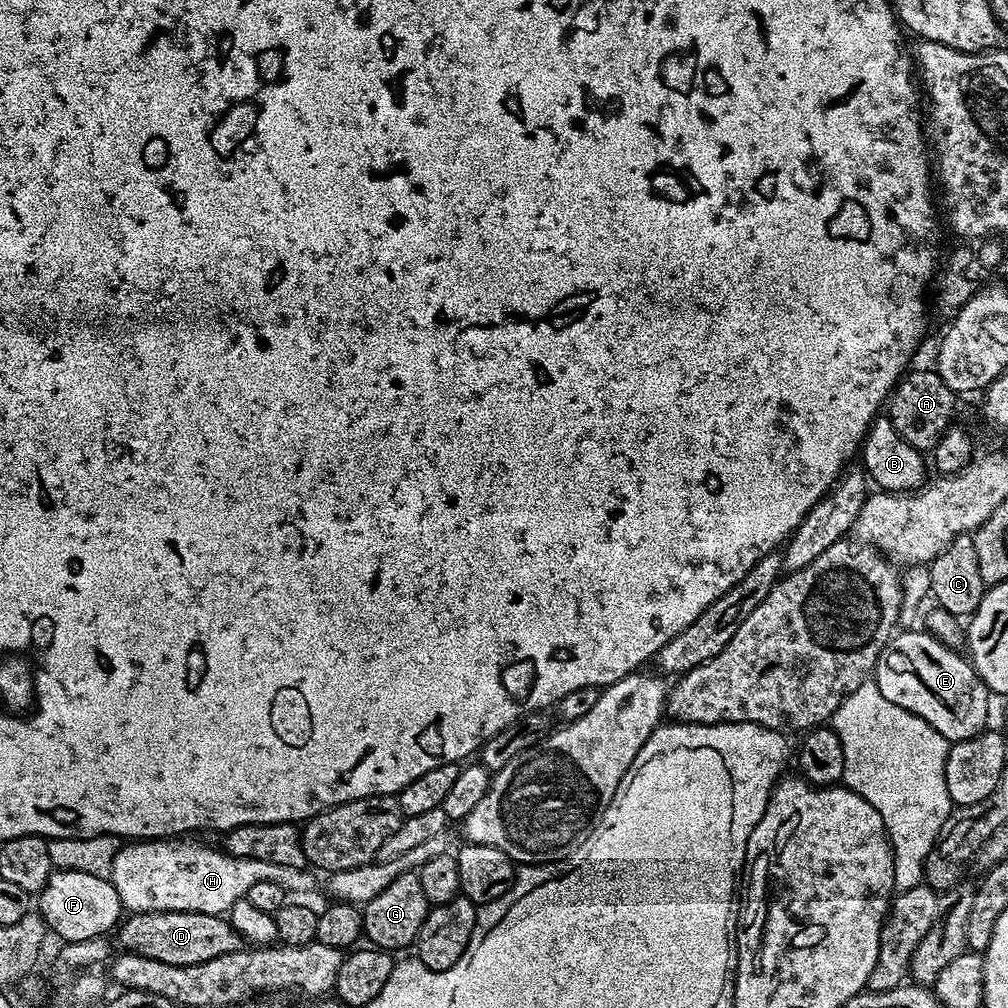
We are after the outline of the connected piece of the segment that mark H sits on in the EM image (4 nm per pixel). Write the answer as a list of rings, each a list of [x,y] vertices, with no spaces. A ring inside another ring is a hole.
[[[192,838],[125,843],[114,854],[110,867],[110,879],[121,905],[129,913],[201,912],[218,916],[228,913],[236,900],[245,899],[250,886],[259,880],[282,881],[289,893],[304,892],[312,884],[311,871],[238,858],[216,848],[195,844]]]

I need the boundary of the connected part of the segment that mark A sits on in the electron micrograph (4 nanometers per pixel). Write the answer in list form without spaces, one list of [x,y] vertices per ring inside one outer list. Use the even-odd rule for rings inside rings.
[[[909,371],[900,377],[900,383],[892,389],[892,395],[886,405],[886,416],[891,420],[894,430],[920,453],[927,453],[935,448],[944,432],[953,423],[952,415],[956,412],[957,393],[942,382],[940,373]]]

